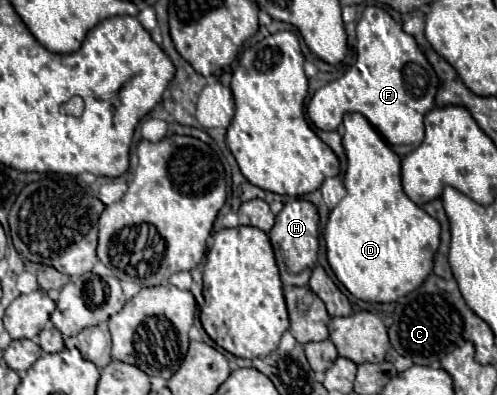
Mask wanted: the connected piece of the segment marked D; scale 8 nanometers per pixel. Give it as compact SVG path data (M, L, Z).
M346 113L344 127L348 195L330 211L324 229L328 263L356 299L390 303L418 289L432 271L432 259L440 245L440 223L406 197L400 183L400 157L368 119L360 113Z

